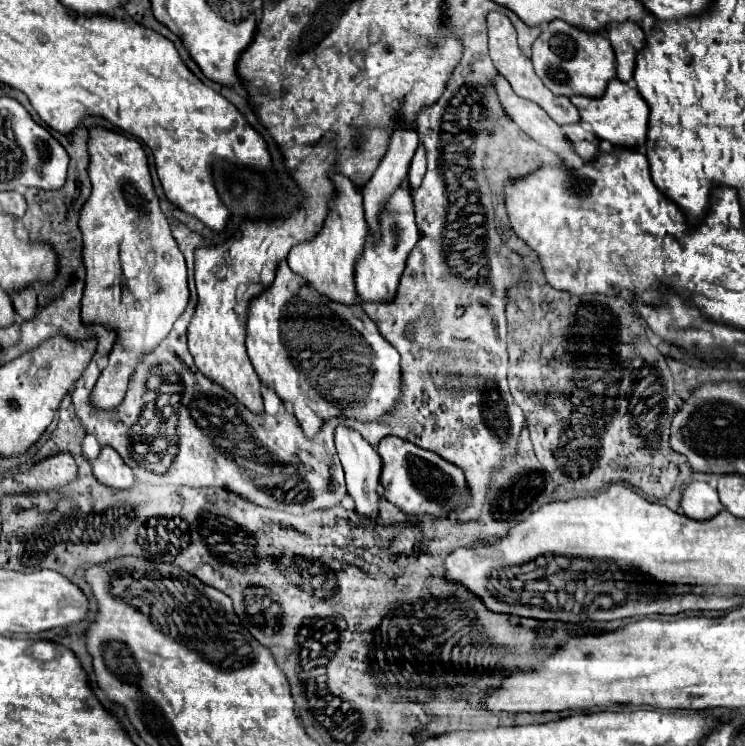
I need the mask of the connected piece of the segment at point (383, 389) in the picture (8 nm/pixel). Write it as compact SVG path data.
M280 263L276 281L250 303L248 357L258 373L260 381L274 389L282 401L290 401L294 415L308 439L320 433L324 421L330 417L352 417L362 423L372 423L390 413L402 397L402 373L400 353L380 335L376 323L364 313L360 305L340 305L320 293L312 291L296 273L290 271L288 263Z

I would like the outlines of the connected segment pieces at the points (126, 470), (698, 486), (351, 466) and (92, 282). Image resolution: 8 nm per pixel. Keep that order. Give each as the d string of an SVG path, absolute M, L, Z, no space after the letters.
M104 447L98 455L98 459L92 465L94 477L112 489L132 489L136 485L132 469L122 461L122 457L112 449Z
M704 481L690 483L682 493L680 505L682 505L684 513L696 521L706 521L724 509L716 489Z
M338 425L336 429L336 449L338 449L338 457L342 461L344 473L346 473L346 487L348 493L354 497L356 501L356 511L368 519L378 519L378 509L380 509L380 473L382 473L382 461L380 455L376 453L376 449L372 449L368 445L368 441L364 441L356 431Z
M92 129L88 151L90 151L92 195L80 211L80 229L84 233L84 267L86 267L82 321L86 325L100 323L116 333L116 343L110 351L110 363L98 377L98 383L90 395L90 405L94 409L112 411L124 401L130 377L134 375L136 367L152 349L156 349L162 343L162 339L170 333L174 321L188 307L190 289L186 279L188 277L186 261L172 237L168 219L160 209L142 145L136 139L128 139L108 129Z

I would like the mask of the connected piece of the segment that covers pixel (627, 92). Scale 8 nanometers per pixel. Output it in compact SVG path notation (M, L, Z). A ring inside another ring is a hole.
M612 79L606 87L606 93L600 99L588 99L588 97L572 97L570 99L576 109L580 111L582 123L586 123L600 139L606 139L614 143L616 147L624 149L638 149L646 143L648 133L648 105L640 97L638 89L630 83L624 83L620 79Z

